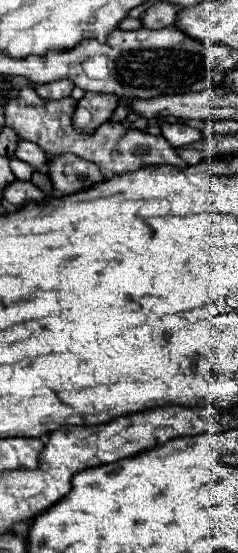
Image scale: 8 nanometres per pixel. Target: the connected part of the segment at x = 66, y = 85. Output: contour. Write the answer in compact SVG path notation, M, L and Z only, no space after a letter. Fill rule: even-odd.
M57 80L57 82L47 82L35 88L35 92L39 94L39 98L43 100L61 100L71 96L73 84L69 80Z

